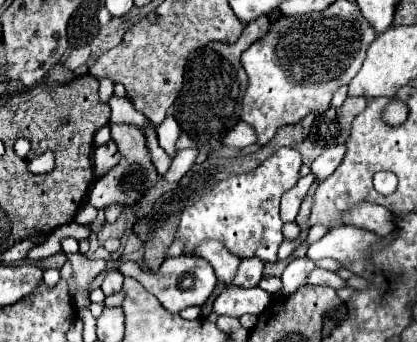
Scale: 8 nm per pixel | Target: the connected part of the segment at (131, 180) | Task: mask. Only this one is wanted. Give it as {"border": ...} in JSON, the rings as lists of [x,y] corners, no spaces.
{"border":[[[111,125],[111,135],[113,141],[117,143],[121,161],[107,171],[99,181],[95,181],[95,185],[89,191],[87,201],[95,207],[95,209],[107,209],[111,205],[123,205],[123,207],[133,207],[137,205],[147,191],[157,185],[157,169],[151,161],[151,153],[147,149],[147,139],[143,135],[143,131],[139,127],[131,127],[131,125]]]}

